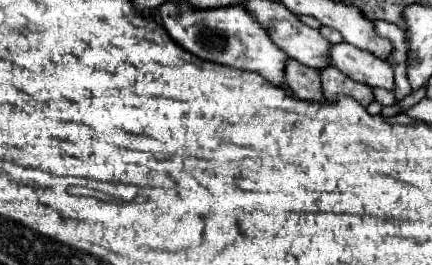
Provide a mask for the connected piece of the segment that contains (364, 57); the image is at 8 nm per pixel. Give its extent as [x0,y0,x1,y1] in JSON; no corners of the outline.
[328,43,394,91]

